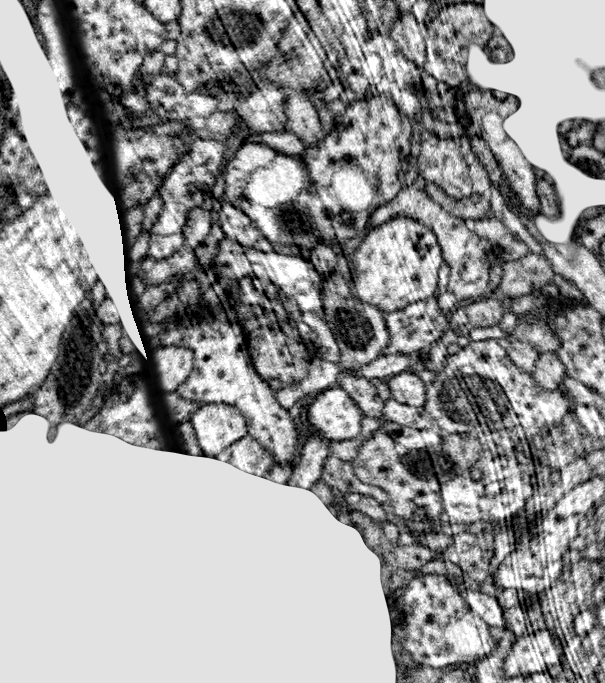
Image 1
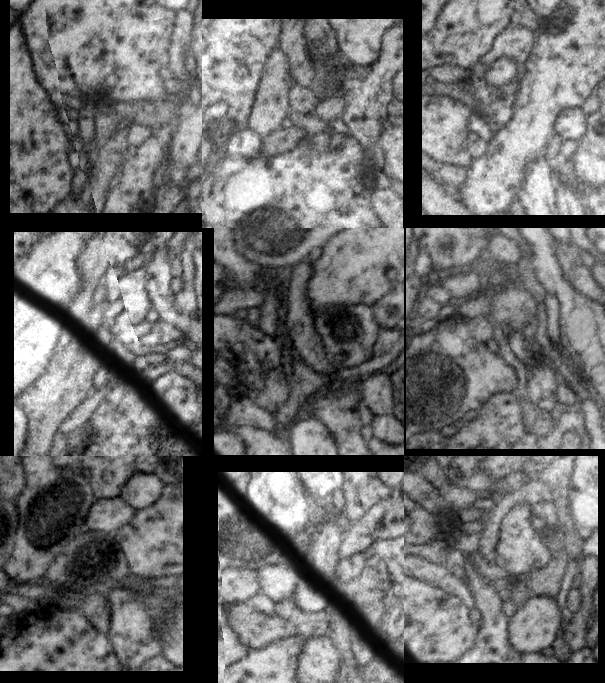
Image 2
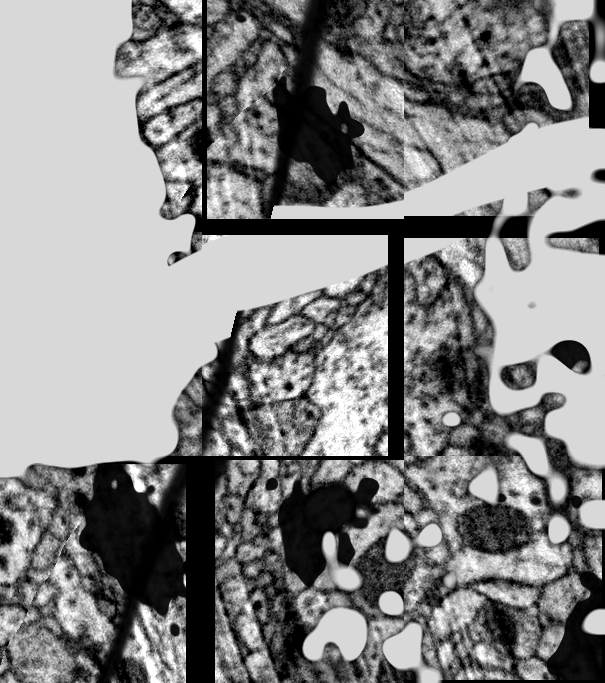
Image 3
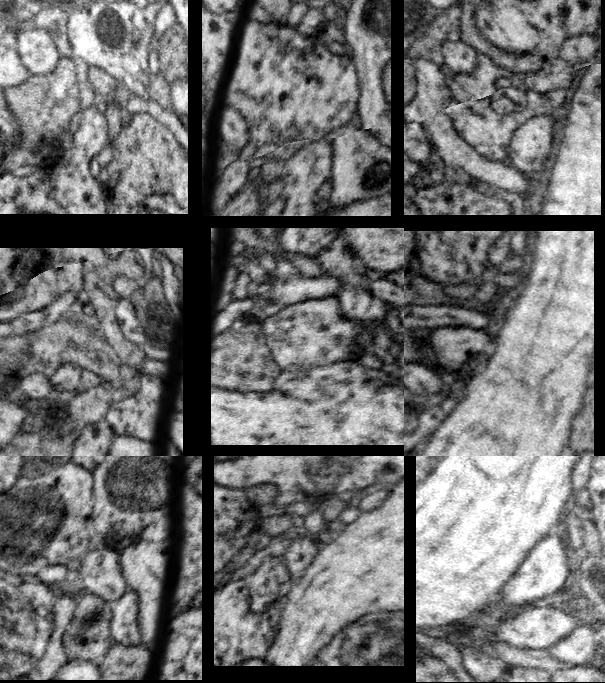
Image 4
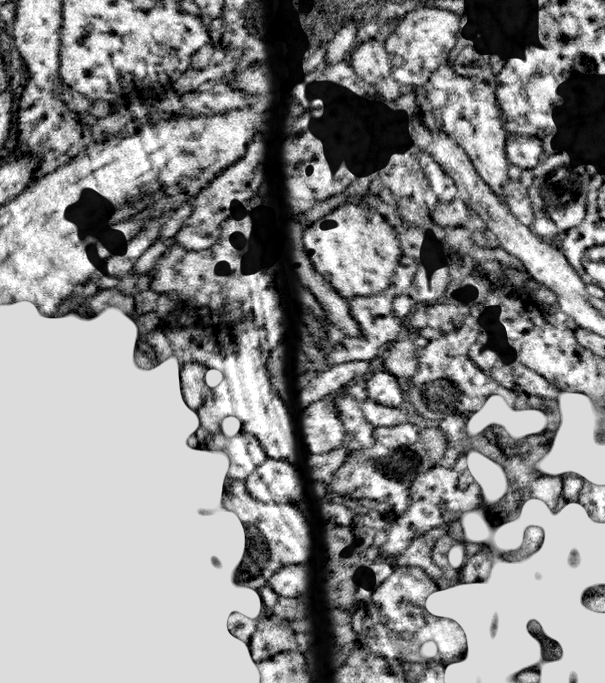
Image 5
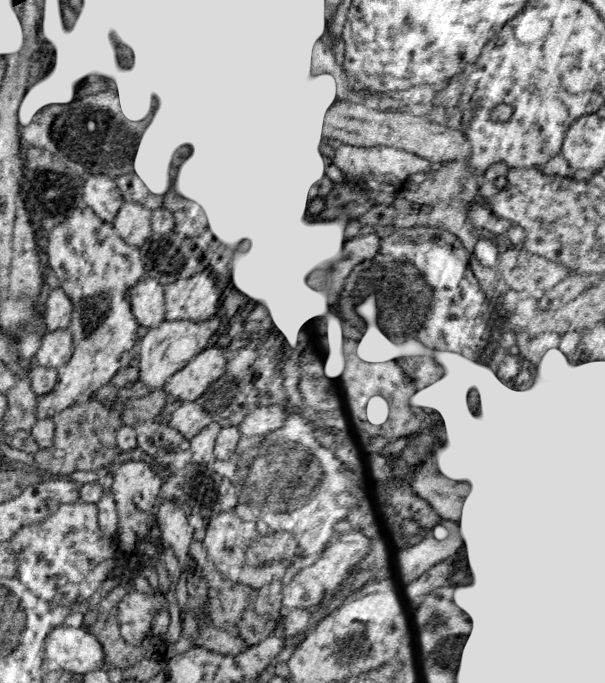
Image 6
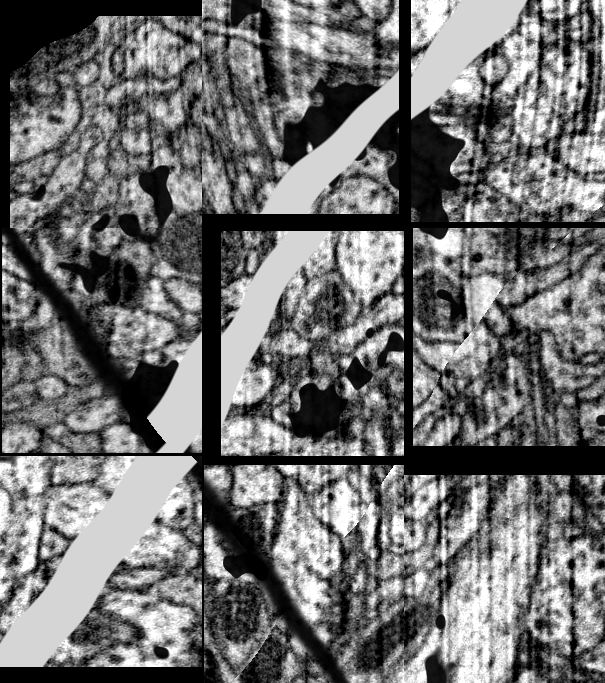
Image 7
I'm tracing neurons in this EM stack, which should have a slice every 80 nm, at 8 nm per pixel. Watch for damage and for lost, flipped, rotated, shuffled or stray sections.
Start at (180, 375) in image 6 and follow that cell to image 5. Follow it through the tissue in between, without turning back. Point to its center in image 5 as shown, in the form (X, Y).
(315, 426)

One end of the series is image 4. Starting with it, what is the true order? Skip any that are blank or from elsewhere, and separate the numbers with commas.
4, 3, 5, 1, 7, 2, 6

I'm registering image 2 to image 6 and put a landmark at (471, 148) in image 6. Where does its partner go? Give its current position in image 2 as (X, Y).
(142, 102)

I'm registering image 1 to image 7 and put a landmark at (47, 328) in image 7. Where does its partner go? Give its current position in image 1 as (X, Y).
(388, 584)

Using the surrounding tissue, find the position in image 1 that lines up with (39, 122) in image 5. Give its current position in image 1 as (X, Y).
(71, 106)

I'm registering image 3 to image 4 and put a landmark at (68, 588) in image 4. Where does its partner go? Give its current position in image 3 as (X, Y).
(464, 640)

